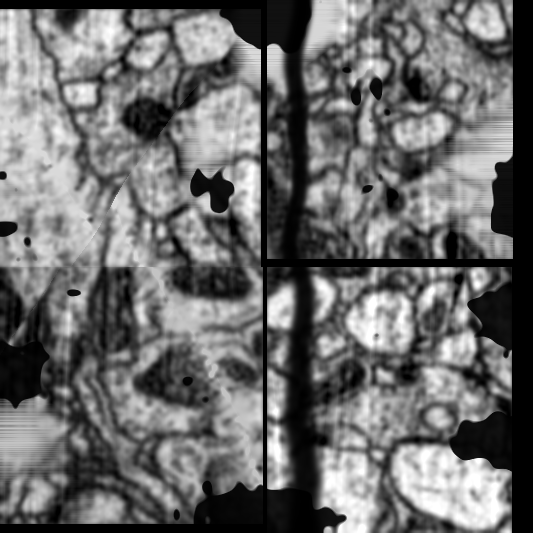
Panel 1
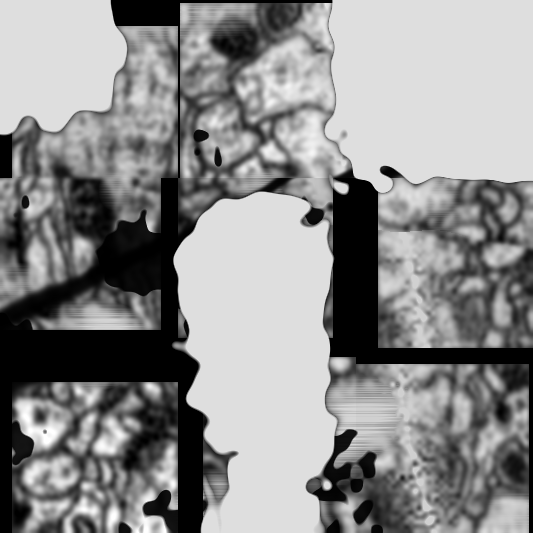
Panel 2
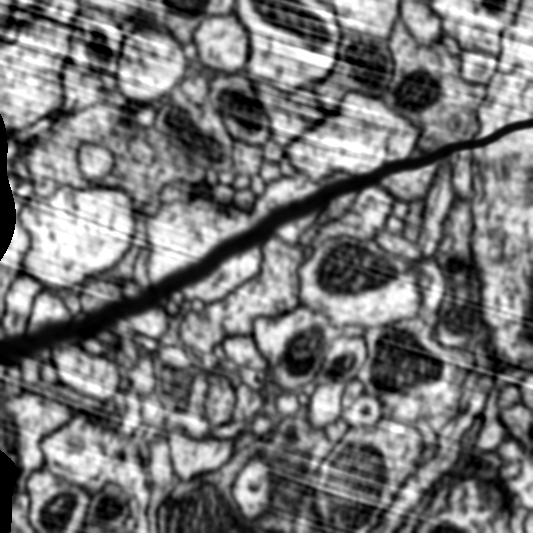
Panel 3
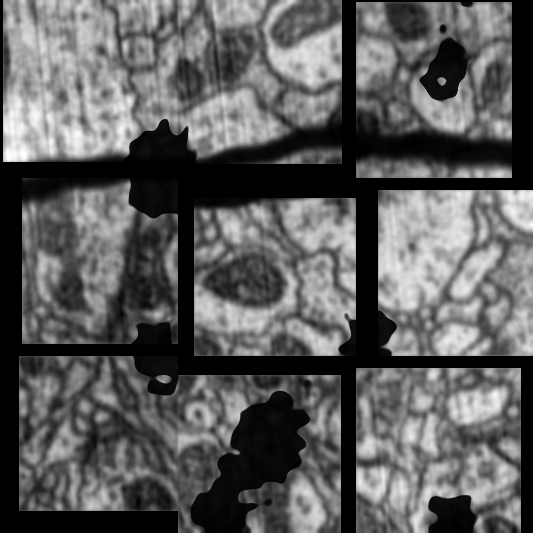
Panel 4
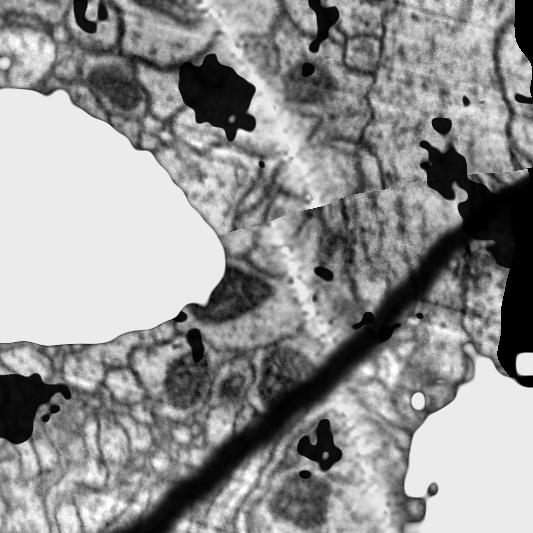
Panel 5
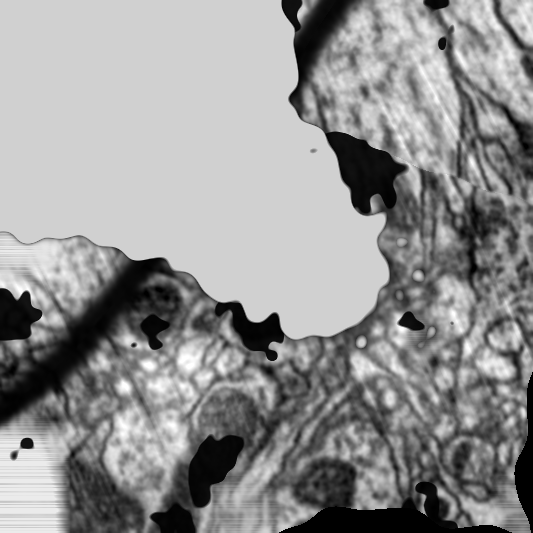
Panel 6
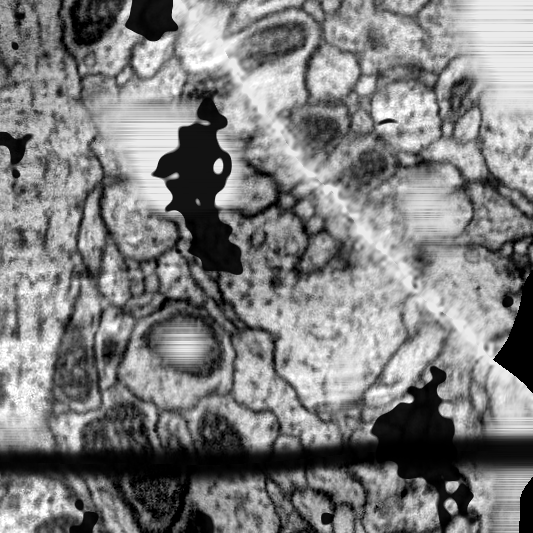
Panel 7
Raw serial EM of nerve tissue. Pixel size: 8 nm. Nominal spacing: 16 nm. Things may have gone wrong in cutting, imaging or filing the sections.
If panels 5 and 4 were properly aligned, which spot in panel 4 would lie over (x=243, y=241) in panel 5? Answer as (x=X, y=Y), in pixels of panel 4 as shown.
(x=229, y=232)

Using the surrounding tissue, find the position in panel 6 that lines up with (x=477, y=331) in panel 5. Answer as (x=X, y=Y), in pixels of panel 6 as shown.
(x=486, y=288)

